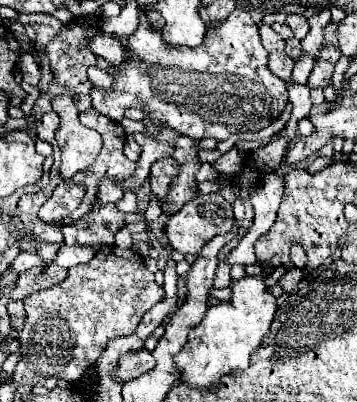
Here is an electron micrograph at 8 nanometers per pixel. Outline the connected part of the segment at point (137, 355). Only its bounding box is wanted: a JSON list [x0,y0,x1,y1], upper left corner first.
[114,350,154,382]

